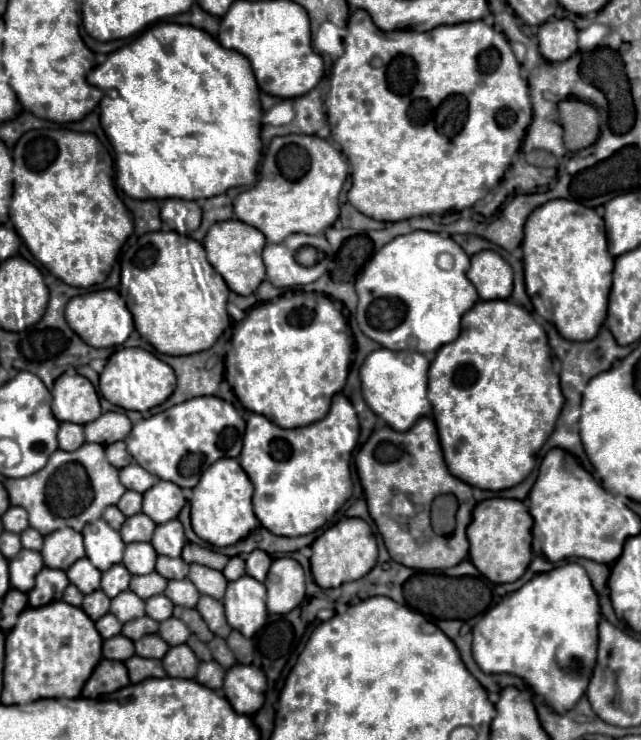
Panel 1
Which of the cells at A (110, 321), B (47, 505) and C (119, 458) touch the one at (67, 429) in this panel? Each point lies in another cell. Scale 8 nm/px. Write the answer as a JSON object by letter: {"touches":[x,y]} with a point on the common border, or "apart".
{"A":"apart","B":{"touches":[70,450]},"C":"apart"}

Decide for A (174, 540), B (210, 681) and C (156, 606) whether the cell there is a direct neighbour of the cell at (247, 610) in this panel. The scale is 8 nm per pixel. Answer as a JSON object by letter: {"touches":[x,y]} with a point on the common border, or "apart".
{"A":"apart","B":"apart","C":"apart"}

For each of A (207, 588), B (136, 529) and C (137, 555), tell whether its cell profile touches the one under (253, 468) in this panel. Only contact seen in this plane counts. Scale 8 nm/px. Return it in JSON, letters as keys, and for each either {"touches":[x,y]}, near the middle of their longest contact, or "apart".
{"A":"apart","B":"apart","C":"apart"}

